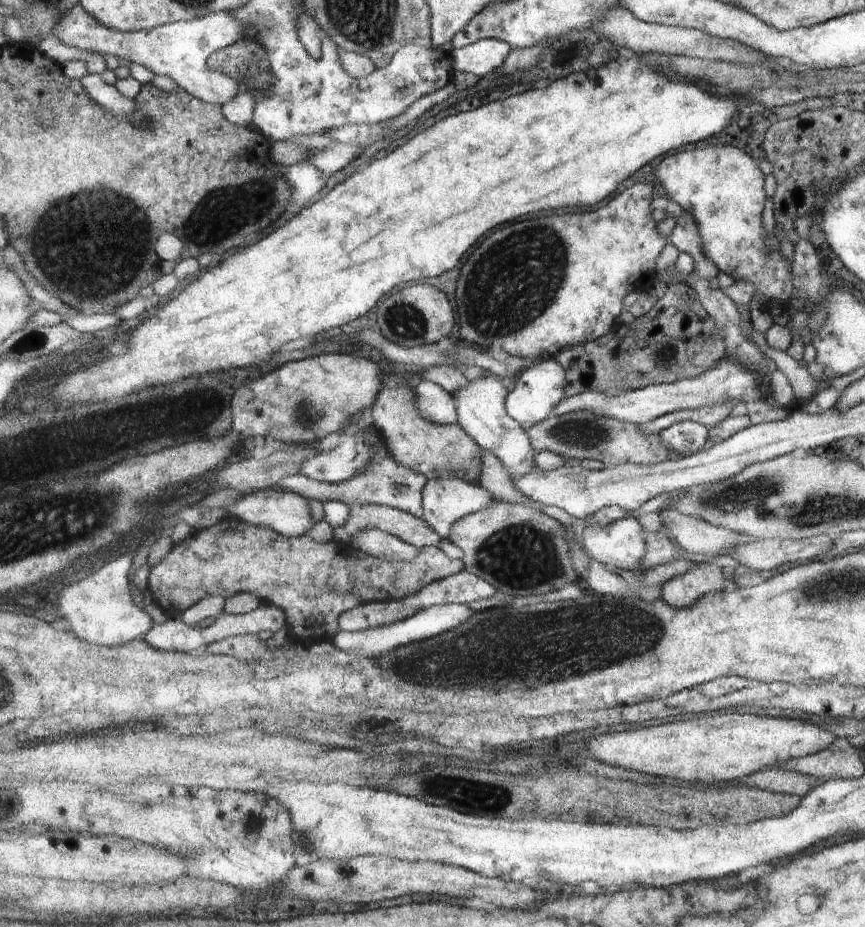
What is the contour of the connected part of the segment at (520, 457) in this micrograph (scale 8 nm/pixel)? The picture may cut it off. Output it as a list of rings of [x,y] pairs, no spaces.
[[[486,374],[469,381],[465,388],[455,392],[455,402],[459,416],[459,424],[481,449],[492,452],[502,463],[504,470],[511,477],[529,474],[536,466],[536,452],[531,446],[529,436],[523,426],[507,414],[506,399],[510,393],[497,376]]]

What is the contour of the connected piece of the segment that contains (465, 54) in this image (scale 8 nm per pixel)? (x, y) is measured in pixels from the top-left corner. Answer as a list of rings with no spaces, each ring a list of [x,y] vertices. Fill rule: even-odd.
[[[483,39],[470,46],[454,49],[455,71],[473,74],[479,79],[489,77],[506,65],[513,52],[513,46],[503,40]]]

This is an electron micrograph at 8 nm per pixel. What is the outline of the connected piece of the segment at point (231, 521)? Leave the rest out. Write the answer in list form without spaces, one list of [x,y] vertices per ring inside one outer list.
[[[225,517],[217,526],[208,528],[204,531],[196,531],[191,539],[183,542],[183,544],[177,545],[173,550],[163,559],[161,564],[158,564],[155,569],[151,569],[146,575],[146,585],[147,589],[151,591],[156,601],[163,608],[163,612],[167,614],[166,620],[171,622],[180,621],[182,612],[195,606],[199,601],[205,597],[211,595],[219,595],[228,599],[237,593],[251,593],[257,596],[259,600],[263,602],[271,602],[278,607],[281,607],[286,612],[286,621],[289,630],[289,639],[295,638],[295,640],[302,642],[309,638],[315,638],[315,640],[321,640],[321,638],[331,638],[333,640],[340,632],[340,624],[338,623],[338,618],[346,613],[348,610],[354,609],[359,605],[365,603],[372,603],[377,601],[394,601],[401,600],[405,597],[420,593],[426,586],[432,584],[432,582],[443,580],[447,577],[452,577],[458,572],[465,570],[464,559],[455,560],[446,553],[446,551],[441,550],[441,547],[423,547],[420,549],[420,555],[417,557],[415,562],[409,561],[393,561],[389,562],[385,559],[380,559],[379,557],[374,557],[373,555],[367,554],[365,551],[358,549],[353,546],[351,542],[346,541],[333,541],[331,544],[324,544],[322,542],[312,539],[309,535],[303,535],[302,537],[287,537],[281,536],[278,532],[273,529],[268,529],[267,526],[255,526],[248,522],[243,522],[239,517]]]

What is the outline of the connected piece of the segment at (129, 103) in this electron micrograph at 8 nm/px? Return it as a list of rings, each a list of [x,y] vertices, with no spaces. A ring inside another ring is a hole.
[[[87,74],[81,82],[87,94],[97,102],[97,105],[103,106],[103,110],[109,110],[109,114],[128,120],[128,116],[135,110],[135,99],[123,96],[115,85],[105,84],[99,75]]]

